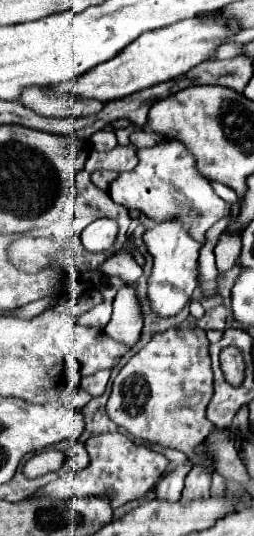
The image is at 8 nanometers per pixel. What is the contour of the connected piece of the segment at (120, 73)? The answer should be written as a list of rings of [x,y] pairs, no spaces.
[[[187,19],[183,23],[175,23],[171,27],[165,27],[163,31],[147,31],[147,35],[139,35],[127,51],[119,51],[115,59],[101,63],[99,67],[93,67],[87,71],[87,75],[81,75],[79,79],[71,83],[59,83],[59,87],[51,87],[55,95],[79,95],[85,99],[97,99],[101,103],[109,103],[111,99],[127,97],[135,91],[153,87],[157,83],[175,79],[183,73],[187,73],[191,67],[203,63],[223,41],[225,37],[237,33],[231,23],[201,23],[199,19]]]

